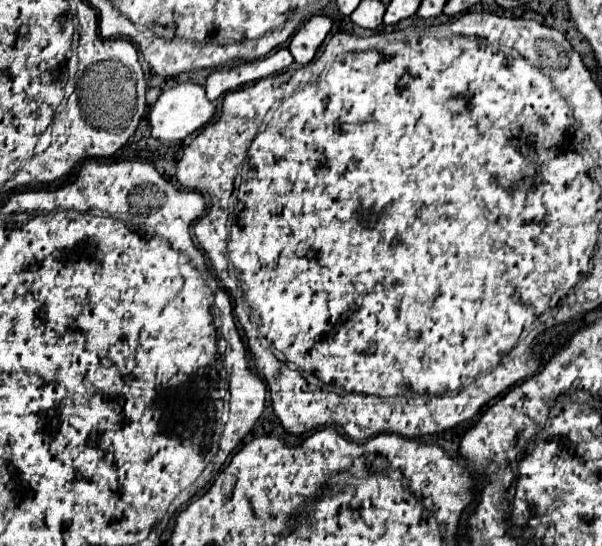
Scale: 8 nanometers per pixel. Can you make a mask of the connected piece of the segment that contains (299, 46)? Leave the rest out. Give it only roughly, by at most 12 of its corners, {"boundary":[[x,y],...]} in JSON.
{"boundary":[[311,17],[291,39],[289,51],[307,65],[327,33],[329,17]]}

